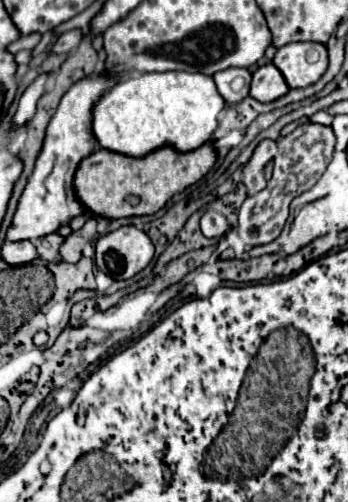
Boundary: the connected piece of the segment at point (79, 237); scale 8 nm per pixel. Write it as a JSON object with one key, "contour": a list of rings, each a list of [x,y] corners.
{"contour":[[[88,219],[84,223],[82,229],[74,231],[72,235],[66,237],[64,241],[64,247],[60,247],[60,255],[64,261],[68,263],[76,263],[80,257],[82,257],[82,249],[86,243],[90,243],[94,237],[96,237],[96,219]]]}

